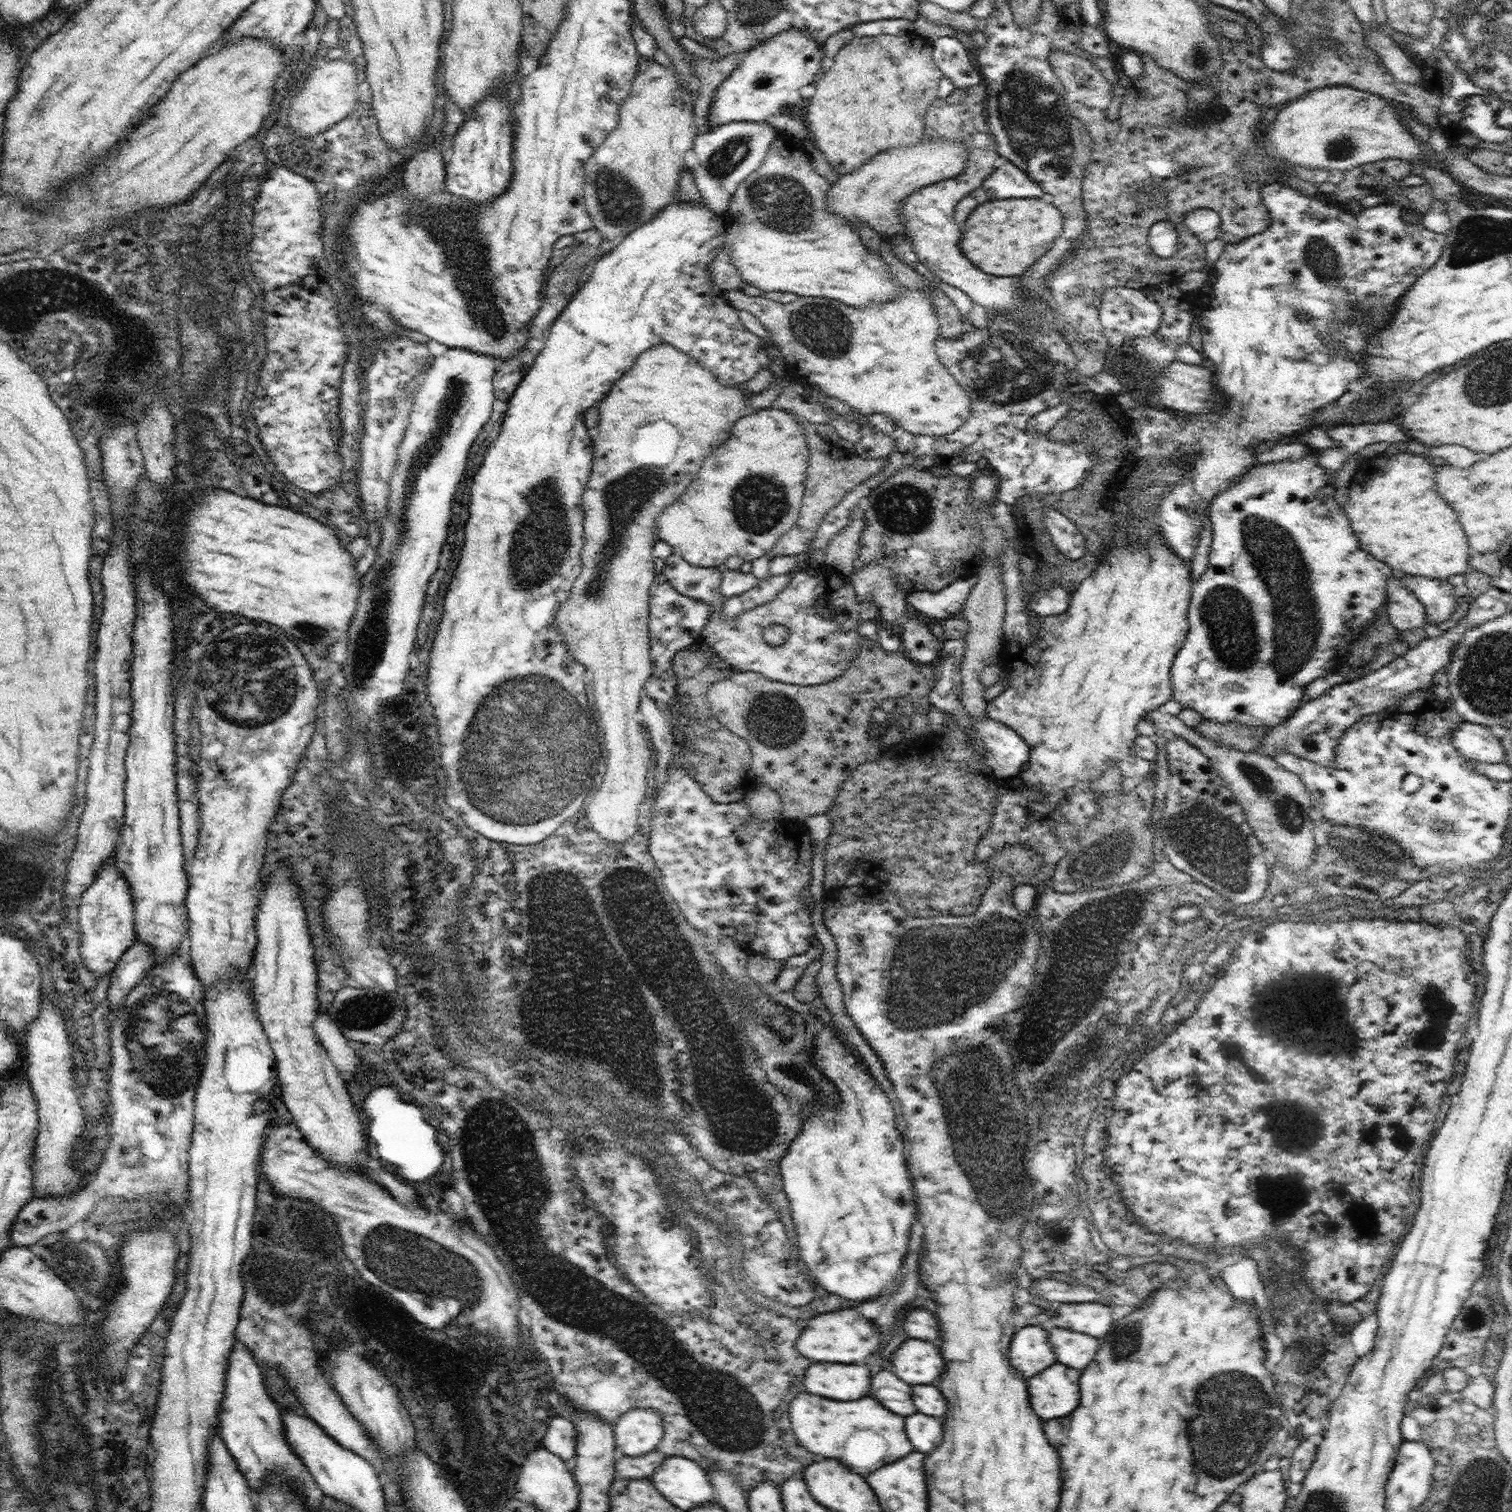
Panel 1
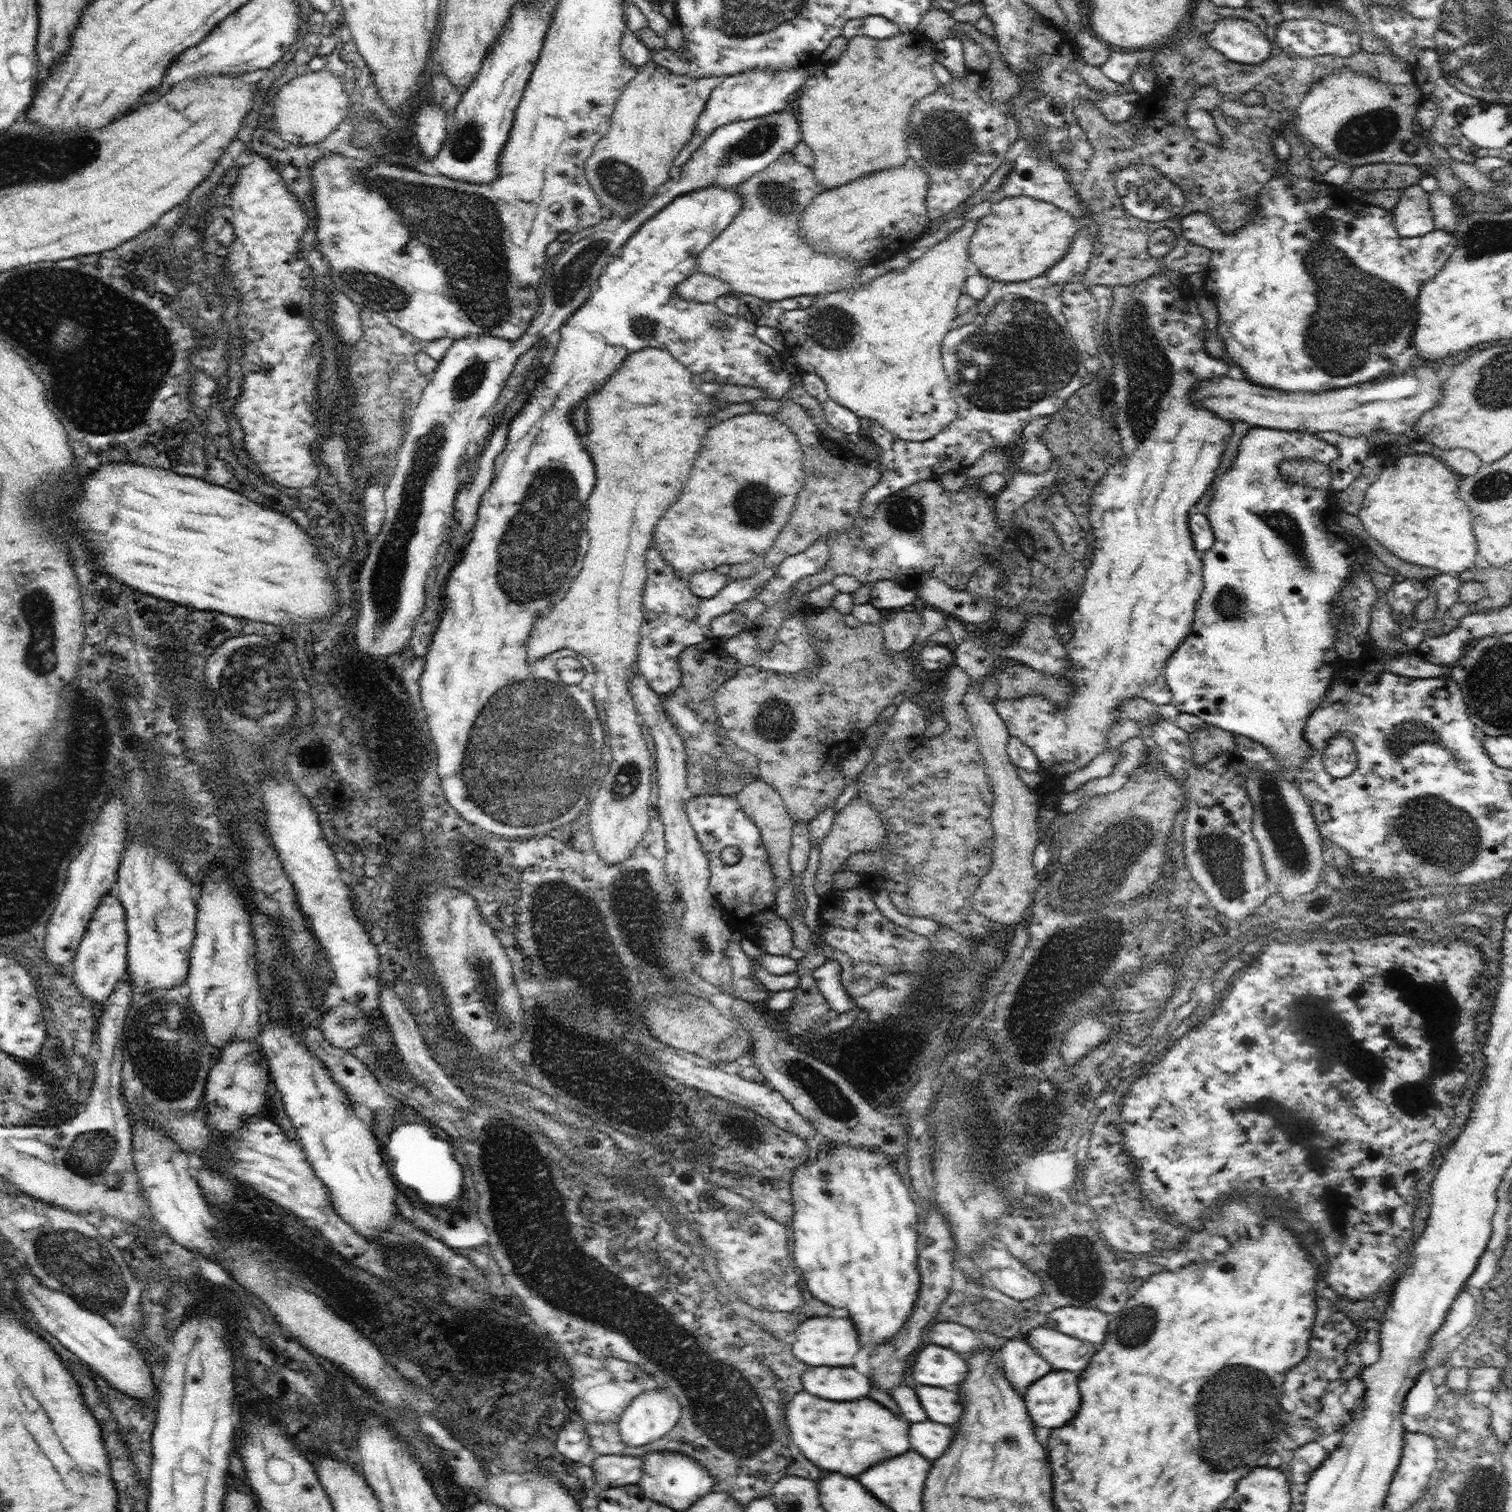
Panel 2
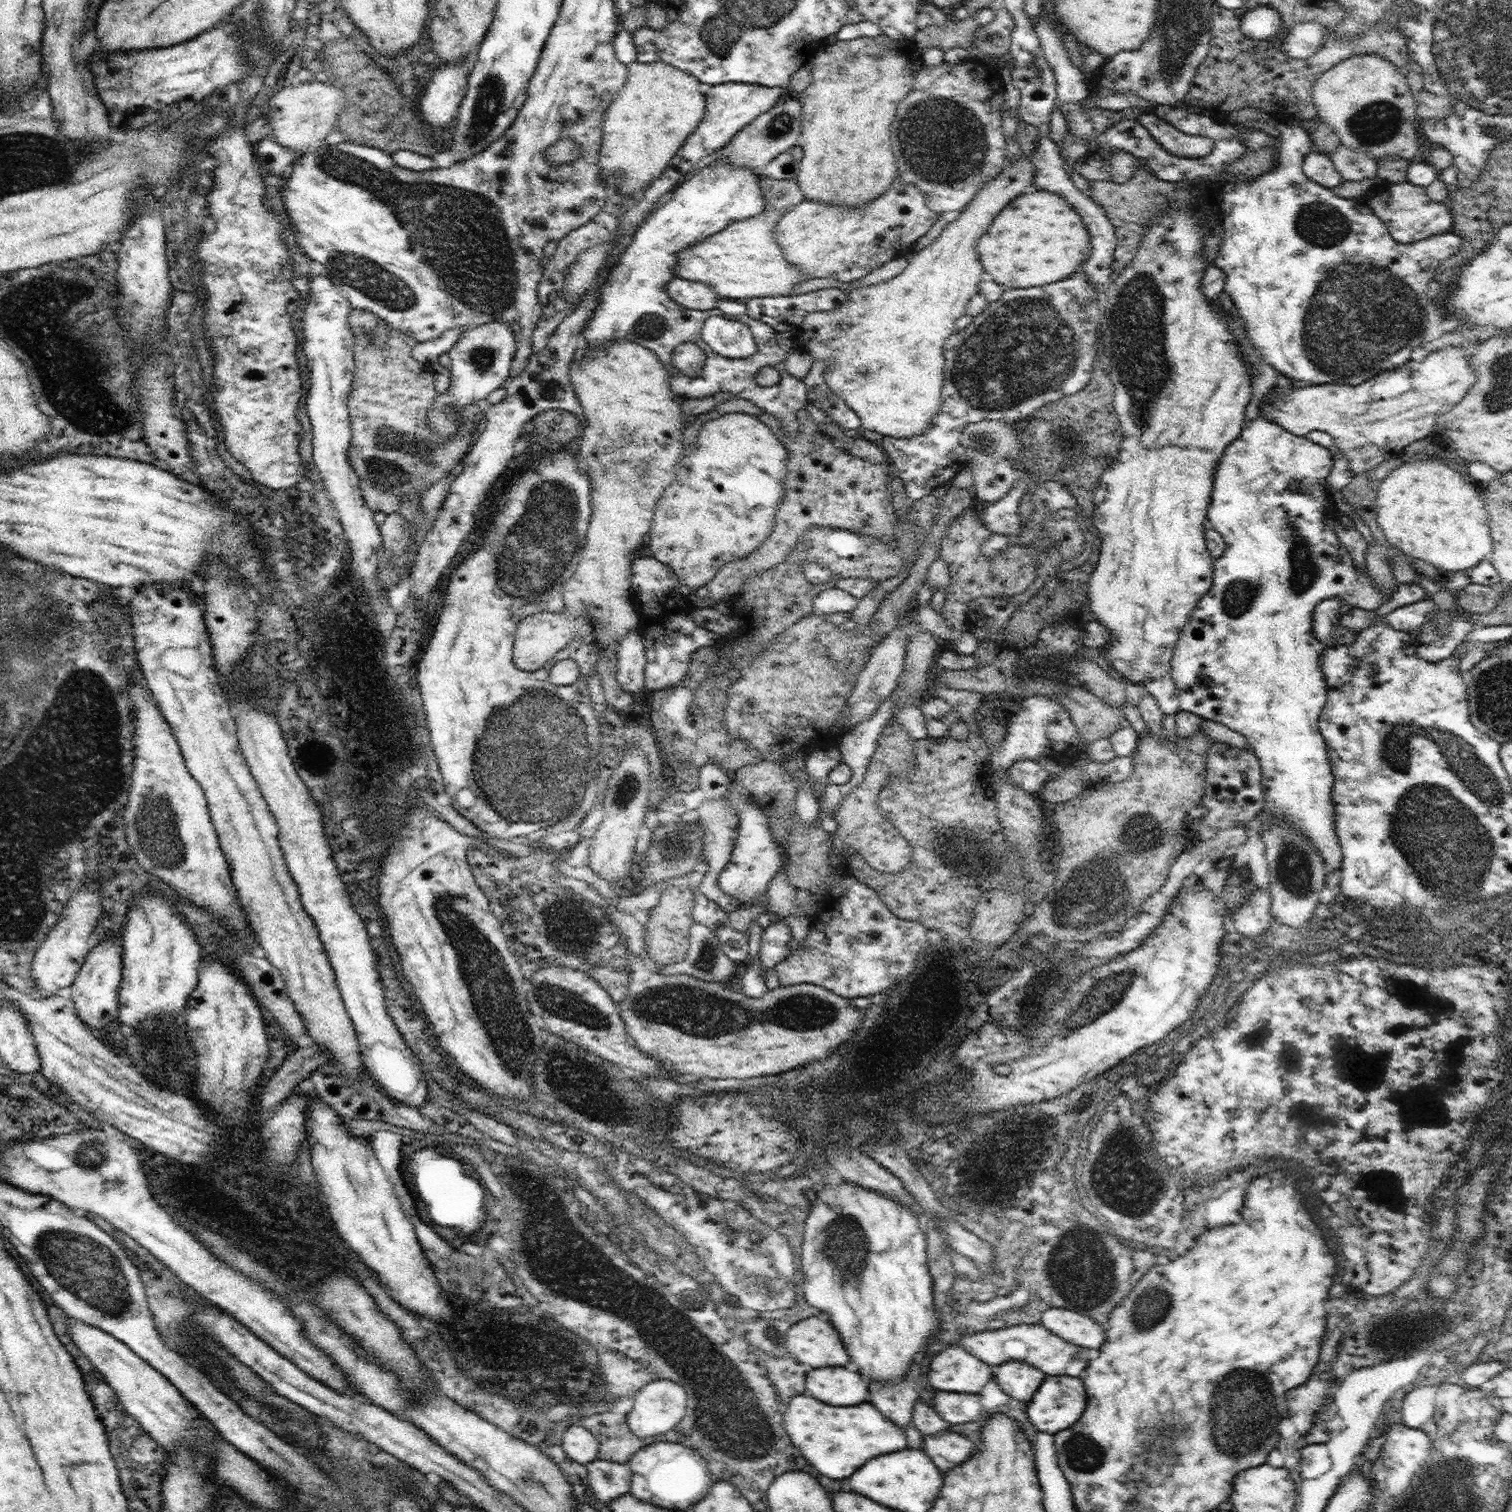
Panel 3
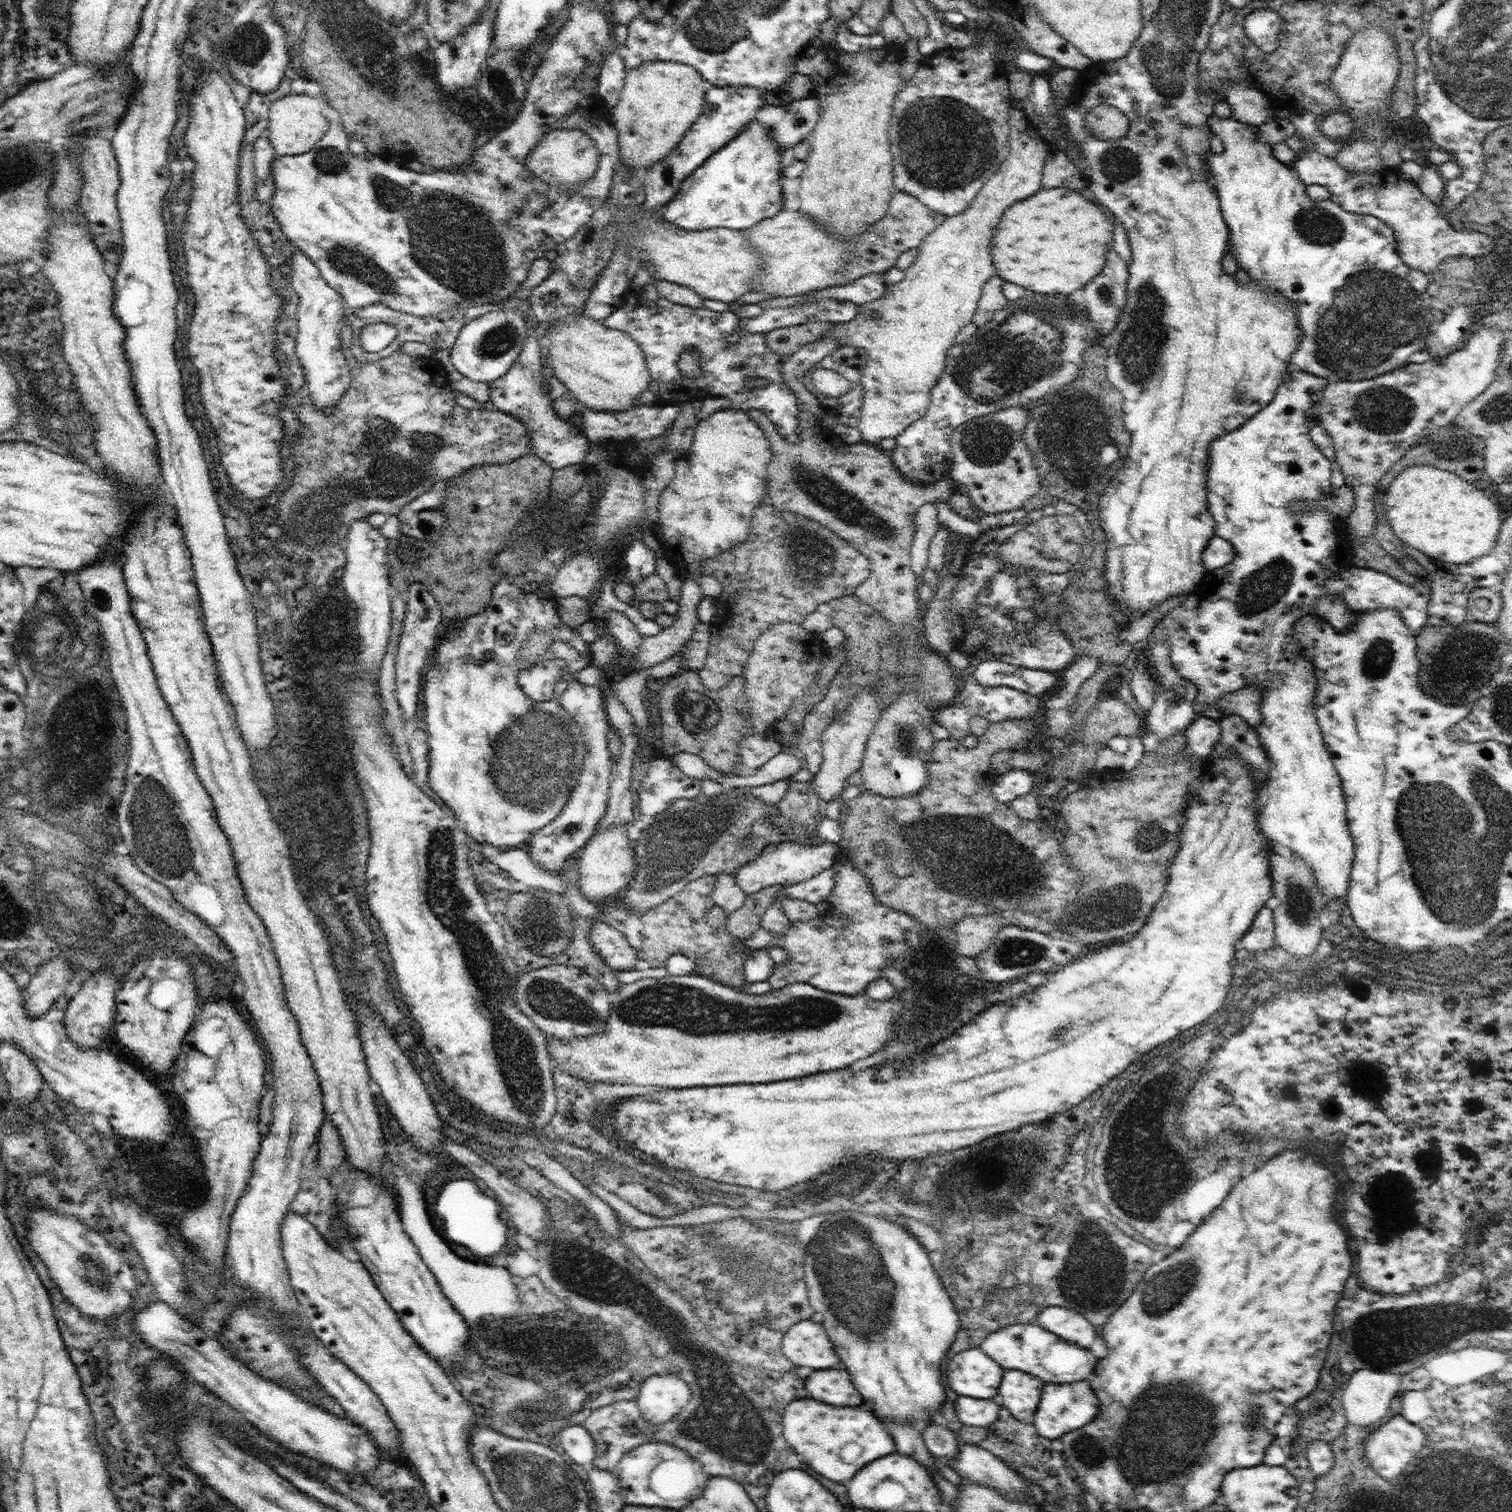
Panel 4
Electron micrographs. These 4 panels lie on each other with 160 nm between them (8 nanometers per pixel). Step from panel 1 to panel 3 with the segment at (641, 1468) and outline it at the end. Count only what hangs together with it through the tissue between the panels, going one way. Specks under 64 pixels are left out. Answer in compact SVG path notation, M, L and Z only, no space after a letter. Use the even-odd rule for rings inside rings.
M596 1458L586 1468L591 1489L602 1504L629 1493L632 1480L629 1463Z

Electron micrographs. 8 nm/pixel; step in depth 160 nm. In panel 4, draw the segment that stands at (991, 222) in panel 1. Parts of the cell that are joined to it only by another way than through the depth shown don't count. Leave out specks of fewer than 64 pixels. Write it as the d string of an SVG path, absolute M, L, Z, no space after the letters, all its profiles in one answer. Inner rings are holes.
M1070 188L1040 190L1006 210L990 243L995 269L1004 282L1020 285L1043 295L1058 293L1068 296L1079 293L1104 268L1106 250L1114 244L1114 226L1110 218L1080 192L1082 191Z

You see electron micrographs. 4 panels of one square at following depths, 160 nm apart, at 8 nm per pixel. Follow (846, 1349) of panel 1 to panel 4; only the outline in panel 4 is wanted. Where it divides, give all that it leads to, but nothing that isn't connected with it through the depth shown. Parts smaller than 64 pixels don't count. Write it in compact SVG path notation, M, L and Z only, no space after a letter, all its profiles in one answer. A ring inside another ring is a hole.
M811 1319L800 1321L783 1337L782 1351L796 1367L810 1366L814 1370L822 1370L840 1364L822 1324Z

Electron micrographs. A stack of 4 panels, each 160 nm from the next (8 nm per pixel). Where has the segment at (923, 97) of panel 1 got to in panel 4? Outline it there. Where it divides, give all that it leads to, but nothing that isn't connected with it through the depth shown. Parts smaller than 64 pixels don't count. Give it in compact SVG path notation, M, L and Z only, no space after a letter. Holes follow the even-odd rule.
M828 44L818 54L810 58L802 56L796 61L796 72L813 80L811 94L821 102L821 116L810 135L811 150L806 158L807 168L800 176L799 210L809 214L818 226L827 228L835 236L851 240L867 232L887 215L895 190L889 124L894 101L904 86L901 66L905 61L905 49L904 46L885 44L882 48L846 52L836 44Z

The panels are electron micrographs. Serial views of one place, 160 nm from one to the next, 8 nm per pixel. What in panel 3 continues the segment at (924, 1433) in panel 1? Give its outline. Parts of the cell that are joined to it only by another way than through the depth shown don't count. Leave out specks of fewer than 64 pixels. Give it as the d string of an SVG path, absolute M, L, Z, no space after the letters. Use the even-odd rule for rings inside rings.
M950 1429L941 1434L929 1434L923 1437L922 1450L934 1461L942 1474L958 1466L960 1462L966 1462L979 1448L968 1437L952 1432Z

